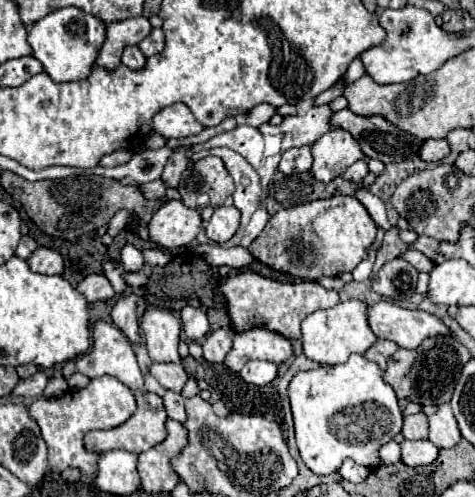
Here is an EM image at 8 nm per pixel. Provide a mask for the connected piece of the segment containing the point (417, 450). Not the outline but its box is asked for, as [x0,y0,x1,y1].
[402,439,438,467]

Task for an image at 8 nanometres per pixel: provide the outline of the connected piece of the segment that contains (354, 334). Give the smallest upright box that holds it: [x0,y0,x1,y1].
[302,301,376,365]

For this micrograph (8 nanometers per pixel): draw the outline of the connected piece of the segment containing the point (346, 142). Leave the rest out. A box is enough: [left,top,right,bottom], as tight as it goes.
[312,129,366,183]

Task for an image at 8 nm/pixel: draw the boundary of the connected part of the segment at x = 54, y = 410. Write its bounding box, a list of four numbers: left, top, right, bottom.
[28,375,136,479]

